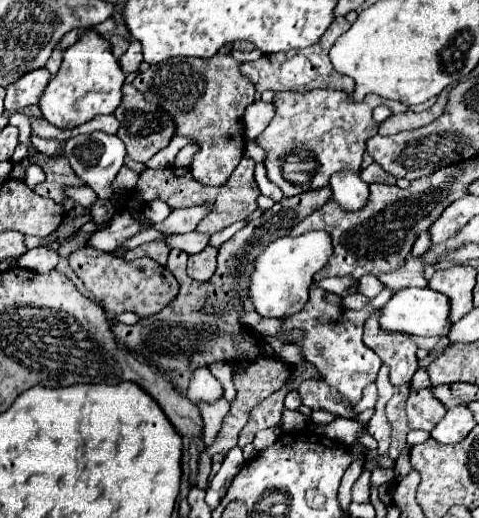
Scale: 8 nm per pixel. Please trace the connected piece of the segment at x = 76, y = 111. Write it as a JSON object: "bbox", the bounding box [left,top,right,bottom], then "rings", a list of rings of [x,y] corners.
{"bbox":[39,31,125,129],"rings":[[[87,31],[79,37],[79,43],[63,53],[59,73],[49,81],[39,99],[41,115],[59,129],[79,127],[91,121],[95,115],[113,115],[117,105],[121,105],[123,83],[125,73],[121,71],[119,61],[113,57],[109,41],[95,31]]]}

